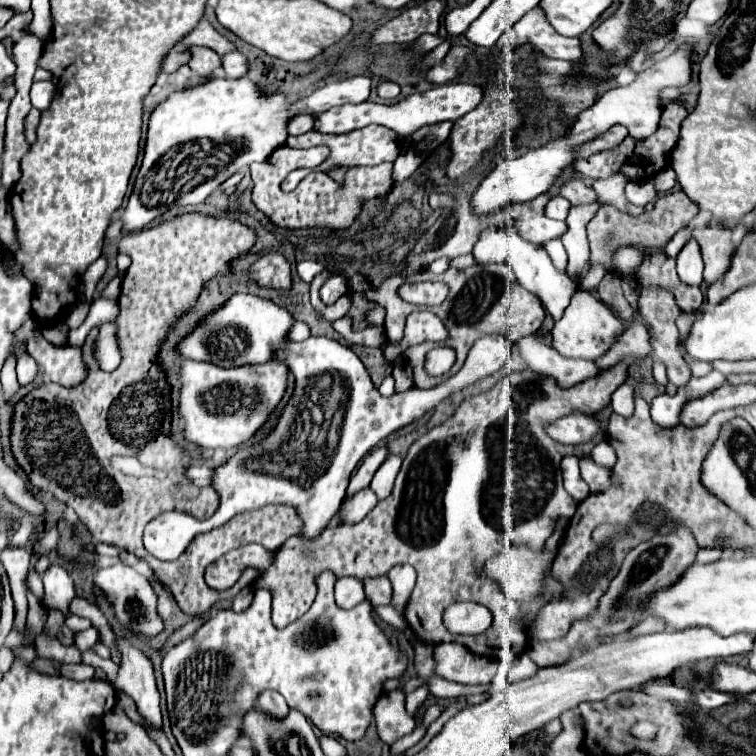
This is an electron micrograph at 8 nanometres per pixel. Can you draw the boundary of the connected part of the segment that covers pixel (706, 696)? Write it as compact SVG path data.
M703 688L701 692L695 694L695 700L697 704L703 708L703 710L713 710L713 708L719 708L723 704L731 704L737 700L737 696L733 694L725 694L725 692L715 692L711 688Z

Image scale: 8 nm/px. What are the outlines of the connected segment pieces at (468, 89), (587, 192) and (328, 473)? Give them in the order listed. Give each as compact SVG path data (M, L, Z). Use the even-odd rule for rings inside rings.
M445 84L431 90L425 90L421 94L409 94L403 100L395 104L377 104L367 100L365 104L343 104L337 108L329 108L329 112L315 118L315 130L321 134L341 134L351 132L361 126L369 124L381 124L393 132L397 132L401 138L409 138L417 128L423 128L427 124L437 124L441 120L457 120L469 110L473 110L481 100L481 88L475 84Z
M577 176L569 178L561 188L559 188L559 194L563 198L567 198L573 206L579 206L579 204L591 204L597 196L595 196L595 190L585 186Z
M237 292L215 312L207 314L203 322L177 344L179 356L223 368L281 360L295 376L295 392L281 410L273 430L259 444L241 446L213 470L213 486L221 498L213 518L202 521L182 511L171 511L160 514L145 526L145 548L155 558L176 560L197 534L223 526L233 516L245 510L263 508L265 504L289 504L299 508L299 516L303 518L301 534L309 538L317 536L337 514L347 492L349 476L365 454L391 432L423 418L425 412L435 408L451 392L499 372L503 360L509 362L513 352L511 342L505 336L503 342L501 338L491 338L491 342L489 338L481 338L469 350L463 368L449 380L429 390L409 388L393 394L393 398L385 398L377 392L363 362L349 346L327 336L309 336L303 342L291 342L287 340L287 334L293 324L295 318L287 308L273 304L273 300L263 300L261 296ZM501 344L505 354L503 350L499 352Z

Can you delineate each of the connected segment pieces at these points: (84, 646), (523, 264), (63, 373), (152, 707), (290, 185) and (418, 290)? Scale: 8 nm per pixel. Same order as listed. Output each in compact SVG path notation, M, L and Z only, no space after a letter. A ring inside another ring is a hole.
M91 626L91 628L87 628L85 632L79 632L79 634L75 634L75 646L79 648L79 650L89 650L95 642L97 642L97 630Z
M489 228L479 236L479 240L473 248L473 256L475 256L475 262L481 262L481 264L507 262L513 268L519 284L541 298L543 306L553 316L553 320L561 320L565 308L569 306L569 298L575 290L575 280L571 280L565 272L559 272L553 268L545 248L533 246L533 244L521 240L513 228Z
M37 334L27 340L27 350L37 360L39 368L43 368L43 374L57 384L73 386L85 376L80 347L57 346L43 338L43 334Z
M117 638L117 646L121 650L121 666L115 688L121 688L135 700L145 730L161 730L163 724L153 664L123 638Z
M307 168L307 170L293 170L293 172L285 178L285 182L281 184L281 186L283 186L283 190L285 190L285 192L293 190L293 188L301 182L301 178L305 178L305 174L309 174L309 172L313 172L313 170L309 170L309 168Z
M421 282L421 284L403 284L399 294L403 300L417 306L439 306L447 298L447 288L443 282Z

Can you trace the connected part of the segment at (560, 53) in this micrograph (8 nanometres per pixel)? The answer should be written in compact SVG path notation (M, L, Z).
M541 6L533 8L533 12L527 12L509 32L505 32L495 48L511 52L519 44L531 44L549 58L559 58L559 60L581 58L579 38L571 40L553 32L551 24L545 20L545 12L541 12Z

